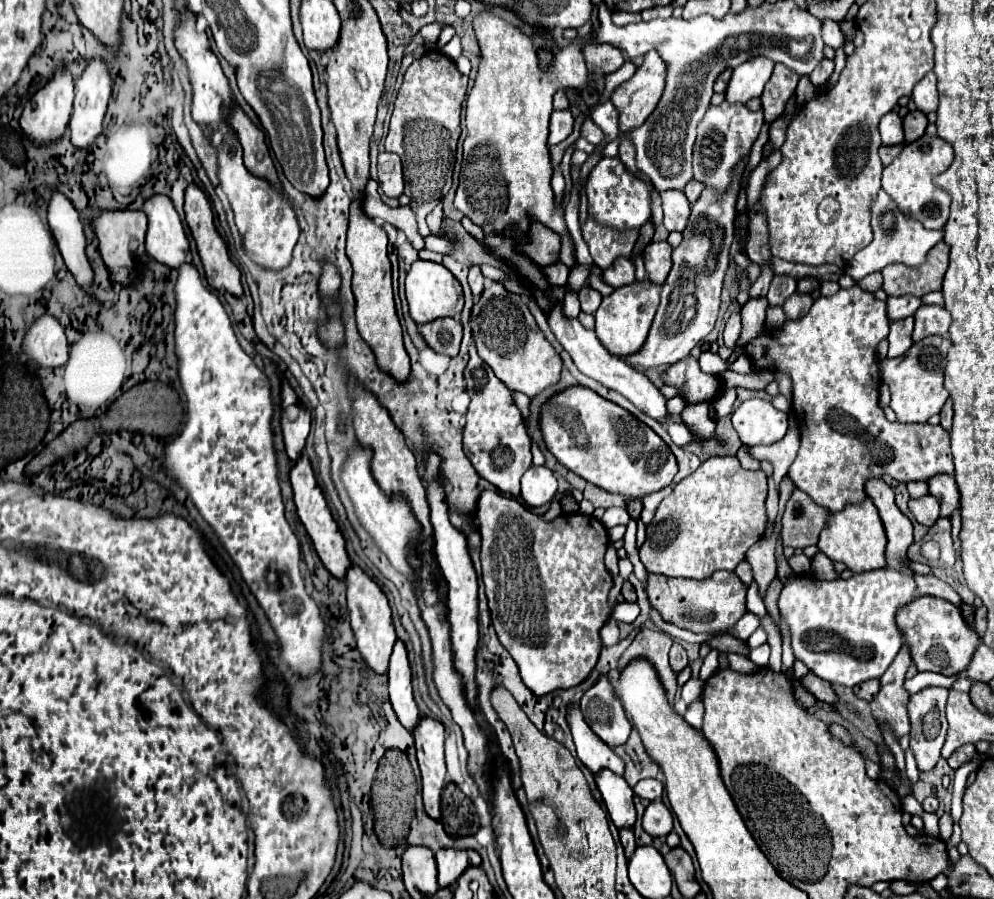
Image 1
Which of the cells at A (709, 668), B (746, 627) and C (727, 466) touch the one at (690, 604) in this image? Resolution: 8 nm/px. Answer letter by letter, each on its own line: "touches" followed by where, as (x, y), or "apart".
A: apart
B: touches (737, 621)
C: touches (691, 577)

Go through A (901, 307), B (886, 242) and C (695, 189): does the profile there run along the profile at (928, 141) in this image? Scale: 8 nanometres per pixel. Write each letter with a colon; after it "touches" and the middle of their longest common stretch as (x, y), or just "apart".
A: apart
B: touches (906, 213)
C: apart

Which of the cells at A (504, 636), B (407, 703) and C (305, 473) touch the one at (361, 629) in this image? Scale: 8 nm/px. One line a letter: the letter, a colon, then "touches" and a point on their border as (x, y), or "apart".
A: apart
B: touches (390, 656)
C: touches (347, 571)

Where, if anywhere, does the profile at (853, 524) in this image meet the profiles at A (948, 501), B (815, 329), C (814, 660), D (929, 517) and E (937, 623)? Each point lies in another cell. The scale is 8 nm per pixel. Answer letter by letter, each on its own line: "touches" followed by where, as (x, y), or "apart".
A: apart
B: touches (847, 504)
C: touches (869, 570)
D: apart
E: apart

